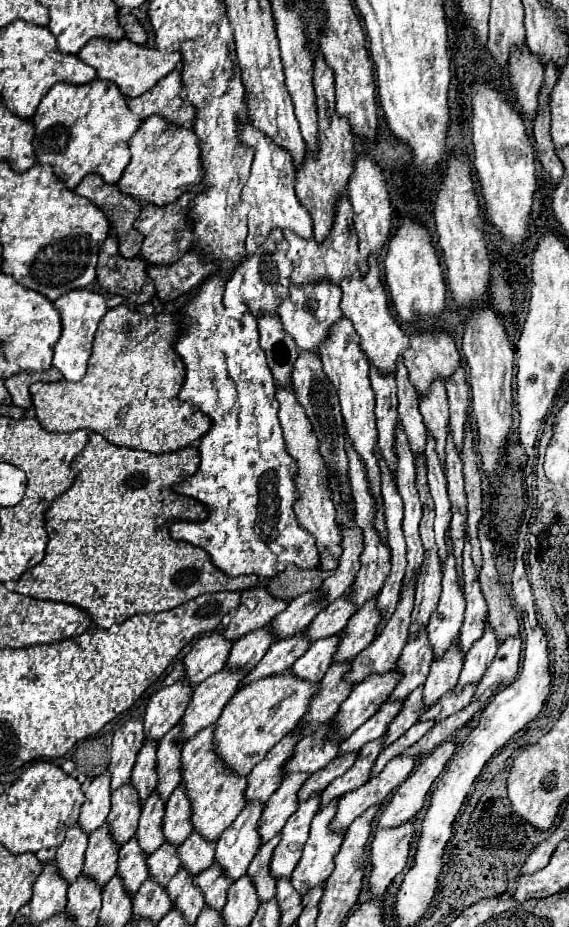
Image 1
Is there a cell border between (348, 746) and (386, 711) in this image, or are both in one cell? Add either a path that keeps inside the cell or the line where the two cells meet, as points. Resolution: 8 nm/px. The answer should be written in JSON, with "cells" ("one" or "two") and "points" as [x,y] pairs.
{"cells":"one","points":[[373,733]]}

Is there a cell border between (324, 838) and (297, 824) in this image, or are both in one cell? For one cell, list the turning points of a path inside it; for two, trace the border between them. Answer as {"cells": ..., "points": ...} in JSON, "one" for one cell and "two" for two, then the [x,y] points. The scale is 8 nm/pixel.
{"cells":"two","points":[[290,879],[295,866],[299,863],[302,856],[305,842],[308,840],[311,822],[320,809]]}

